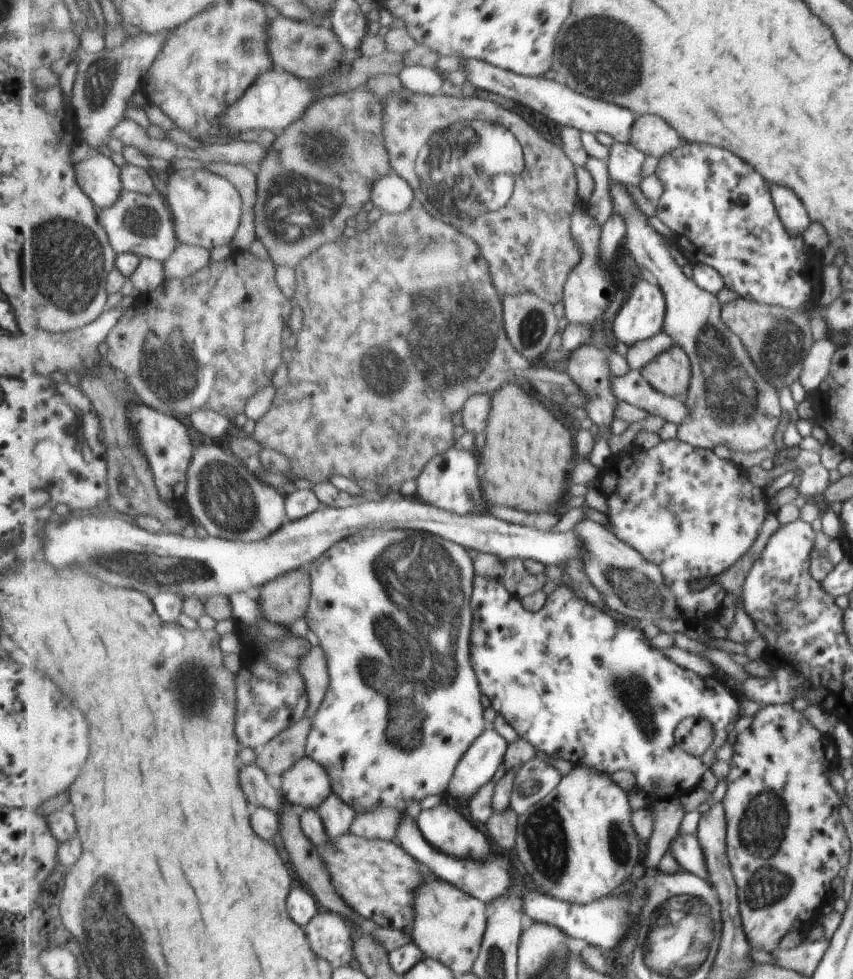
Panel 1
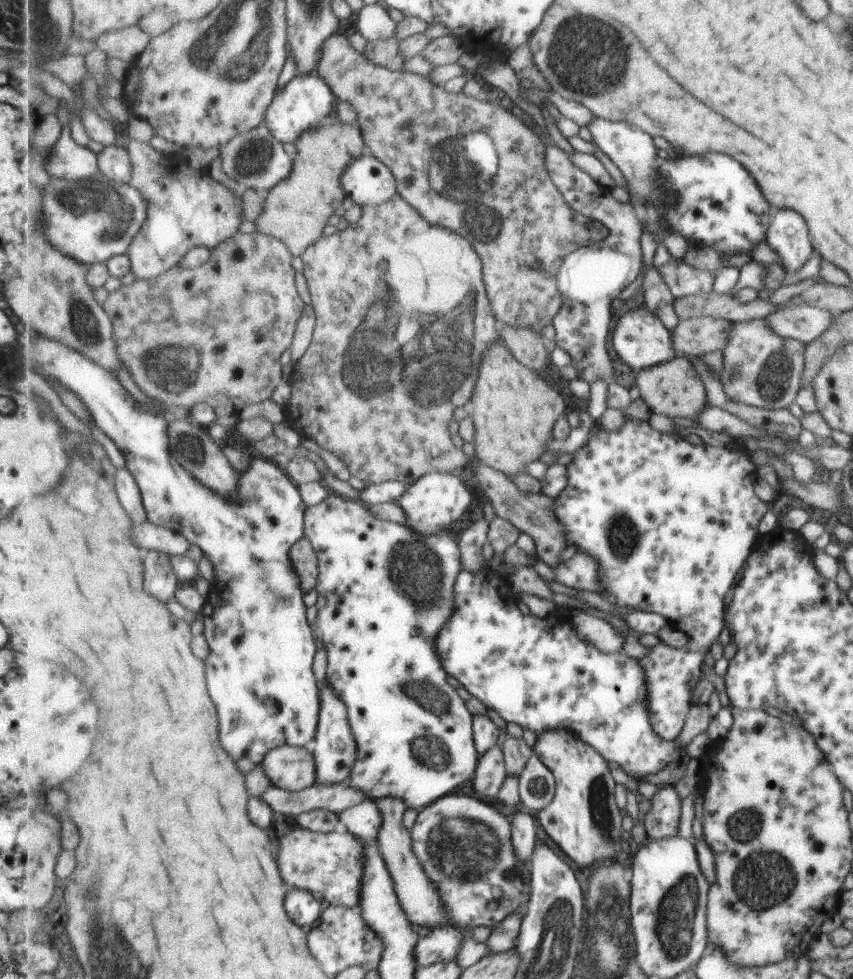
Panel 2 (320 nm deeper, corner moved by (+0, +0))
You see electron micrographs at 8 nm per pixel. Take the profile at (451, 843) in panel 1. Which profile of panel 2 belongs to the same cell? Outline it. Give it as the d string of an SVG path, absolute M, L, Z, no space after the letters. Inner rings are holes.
M448 794L420 810L412 828L414 851L426 873L439 888L448 918L461 929L473 930L479 926L493 929L518 909L524 909L532 893L532 865L524 863L512 838L512 822L495 806L466 794Z

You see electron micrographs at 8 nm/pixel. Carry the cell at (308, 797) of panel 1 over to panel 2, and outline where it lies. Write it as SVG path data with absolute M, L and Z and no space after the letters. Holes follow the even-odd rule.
M275 747L261 764L272 784L281 790L299 792L317 782L318 766L311 748Z

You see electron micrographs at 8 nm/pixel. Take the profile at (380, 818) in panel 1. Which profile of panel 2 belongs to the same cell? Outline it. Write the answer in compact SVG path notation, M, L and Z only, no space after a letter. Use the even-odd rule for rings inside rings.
M365 799L361 804L348 808L340 814L340 820L360 840L379 838L384 821L377 800Z

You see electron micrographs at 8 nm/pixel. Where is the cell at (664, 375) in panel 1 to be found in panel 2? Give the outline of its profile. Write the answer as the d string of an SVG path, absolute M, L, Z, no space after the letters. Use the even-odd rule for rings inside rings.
M677 356L665 365L641 369L637 374L636 384L651 413L665 415L672 419L685 417L694 420L707 406L704 386L685 356Z

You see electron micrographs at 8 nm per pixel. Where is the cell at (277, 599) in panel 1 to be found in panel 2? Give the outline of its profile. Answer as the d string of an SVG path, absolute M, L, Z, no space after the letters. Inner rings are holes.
M303 537L291 547L290 559L297 574L302 578L302 589L305 592L320 587L321 564L318 562L318 551L310 538Z

